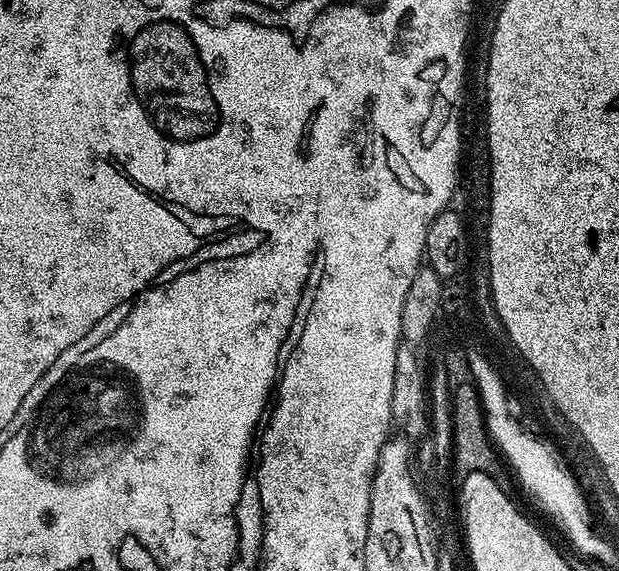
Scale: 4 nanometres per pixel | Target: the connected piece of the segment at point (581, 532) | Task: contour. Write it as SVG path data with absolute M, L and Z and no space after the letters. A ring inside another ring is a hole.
M482 384L478 387L480 402L484 407L489 435L499 448L501 455L516 472L523 488L534 496L543 510L552 516L574 547L590 546L596 541L594 518L575 475L565 466L557 449L542 439L530 434L526 428L516 428L508 420L506 402L498 384Z

